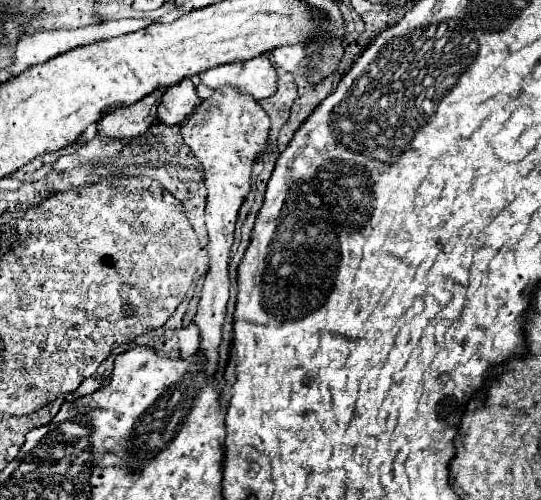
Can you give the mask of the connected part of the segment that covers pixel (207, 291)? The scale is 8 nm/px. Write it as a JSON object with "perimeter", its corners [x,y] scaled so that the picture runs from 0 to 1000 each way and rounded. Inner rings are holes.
{"perimeter":[[[405,176],[390,196],[375,200],[368,216],[342,240],[335,252],[335,272],[342,288],[353,296],[360,316],[368,320],[379,344],[383,372],[383,464],[386,464],[386,544],[372,580],[368,624],[360,628],[360,644],[372,660],[372,692],[375,716],[383,728],[375,732],[383,748],[397,744],[405,720],[405,688],[409,688],[409,648],[416,640],[416,612],[423,600],[423,512],[431,492],[431,464],[442,416],[464,380],[464,336],[475,316],[494,296],[497,268],[497,232],[471,204],[471,196],[442,184],[438,176]]]}

